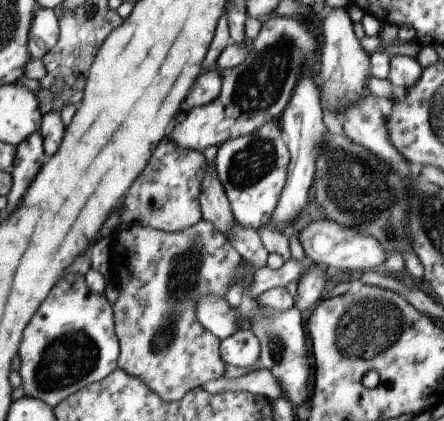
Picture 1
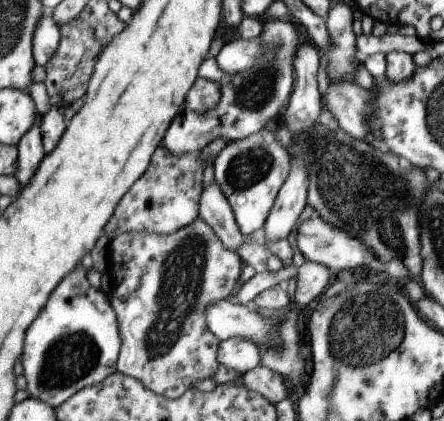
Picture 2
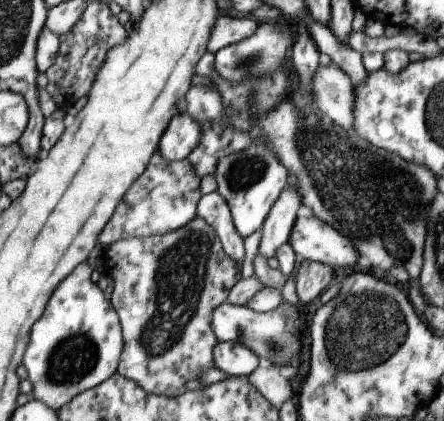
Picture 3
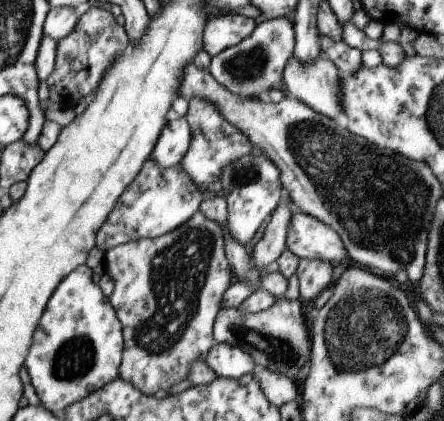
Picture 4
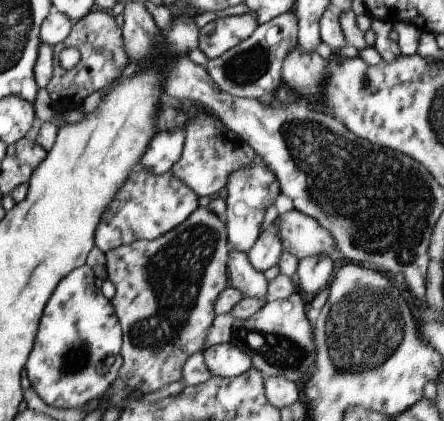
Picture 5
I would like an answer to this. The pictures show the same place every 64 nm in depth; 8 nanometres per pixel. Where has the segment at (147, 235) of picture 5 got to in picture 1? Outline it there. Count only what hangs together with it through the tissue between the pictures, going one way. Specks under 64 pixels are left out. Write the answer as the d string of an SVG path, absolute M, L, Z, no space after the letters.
M167 136L161 138L161 142L151 152L151 158L147 160L147 166L129 186L121 208L121 222L133 222L133 226L155 228L161 232L189 230L199 220L203 220L199 192L205 170L207 162L201 152L179 148Z

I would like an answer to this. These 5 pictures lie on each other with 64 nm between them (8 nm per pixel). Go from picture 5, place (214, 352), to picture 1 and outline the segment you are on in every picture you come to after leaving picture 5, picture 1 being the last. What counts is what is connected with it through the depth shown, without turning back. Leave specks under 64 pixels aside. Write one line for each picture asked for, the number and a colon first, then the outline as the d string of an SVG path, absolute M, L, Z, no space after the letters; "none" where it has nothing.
1: M239 330L219 344L219 354L225 366L247 370L259 360L261 346L251 330Z
2: M229 338L219 342L217 362L237 374L247 374L249 370L257 368L261 360L261 348L255 346L247 338Z
3: M219 342L213 350L215 368L223 370L227 378L249 376L255 368L259 368L259 356L239 342Z
4: M215 344L207 354L207 366L213 372L217 372L219 378L235 378L235 380L257 370L253 358L241 346L231 344Z

